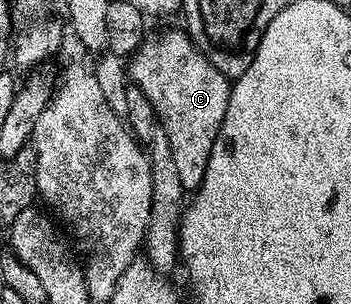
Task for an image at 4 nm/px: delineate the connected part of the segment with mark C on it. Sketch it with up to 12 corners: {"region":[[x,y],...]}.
{"region":[[184,28],[150,36],[128,80],[196,191],[231,88]]}

